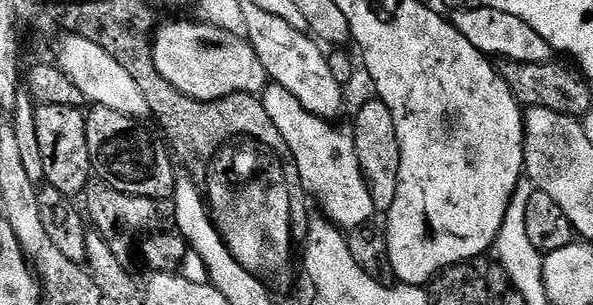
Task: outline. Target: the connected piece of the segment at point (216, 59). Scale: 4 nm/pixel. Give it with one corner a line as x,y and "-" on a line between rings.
207,21
168,23
158,31
150,43
153,68
171,87
191,99
215,103
227,95
260,93
269,86
266,69
247,38
234,36

